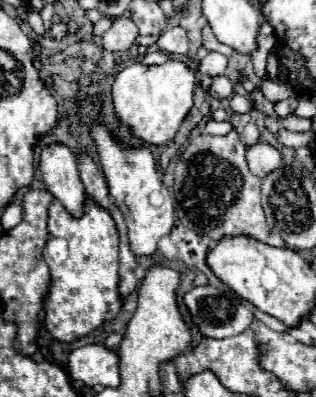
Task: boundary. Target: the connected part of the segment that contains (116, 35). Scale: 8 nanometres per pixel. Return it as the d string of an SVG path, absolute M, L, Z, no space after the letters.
M128 17L114 19L112 27L102 37L102 47L114 53L126 53L138 37L138 27Z

